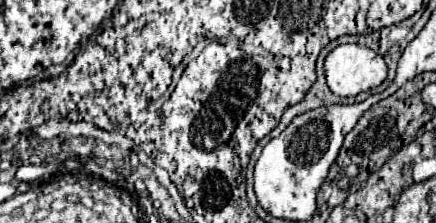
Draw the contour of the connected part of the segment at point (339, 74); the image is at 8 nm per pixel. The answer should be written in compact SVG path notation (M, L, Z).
M341 44L325 58L327 86L337 96L357 96L387 78L383 56L359 44Z

